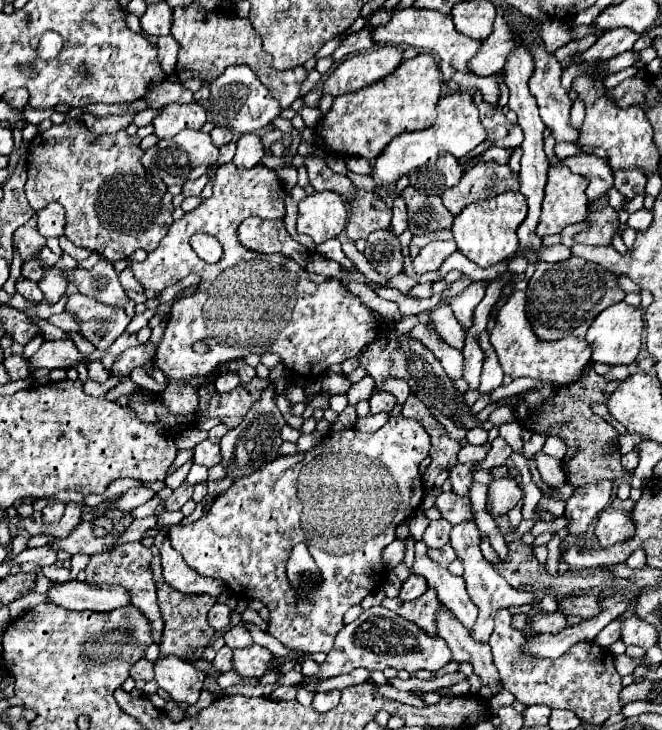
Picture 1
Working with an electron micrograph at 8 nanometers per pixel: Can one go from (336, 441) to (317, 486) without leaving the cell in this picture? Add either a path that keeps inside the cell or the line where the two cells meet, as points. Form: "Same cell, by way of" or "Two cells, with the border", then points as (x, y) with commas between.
Same cell, by way of (322, 462)

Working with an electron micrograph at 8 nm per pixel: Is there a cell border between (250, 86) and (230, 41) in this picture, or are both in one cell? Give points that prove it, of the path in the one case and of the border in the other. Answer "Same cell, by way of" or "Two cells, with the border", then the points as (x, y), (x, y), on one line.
Two cells, with the border (205, 81), (213, 82), (230, 66), (249, 66), (252, 72), (260, 79), (260, 82), (266, 86), (268, 92), (280, 103), (281, 109)

